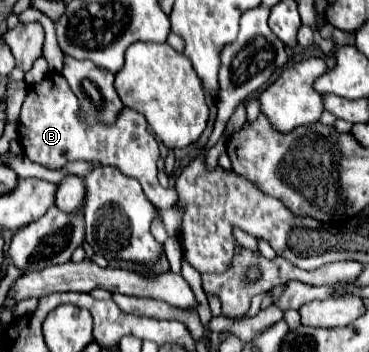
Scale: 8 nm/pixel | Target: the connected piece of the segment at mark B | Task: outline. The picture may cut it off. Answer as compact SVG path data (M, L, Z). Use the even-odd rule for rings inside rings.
M49 73L43 81L29 87L19 115L19 141L23 145L23 153L47 169L59 169L69 161L96 160L103 166L117 167L123 175L137 179L147 199L159 209L175 207L179 201L175 189L163 189L157 181L159 143L155 135L149 133L147 121L127 107L121 111L113 127L87 129L77 119L77 97L69 91L69 85L59 73Z

